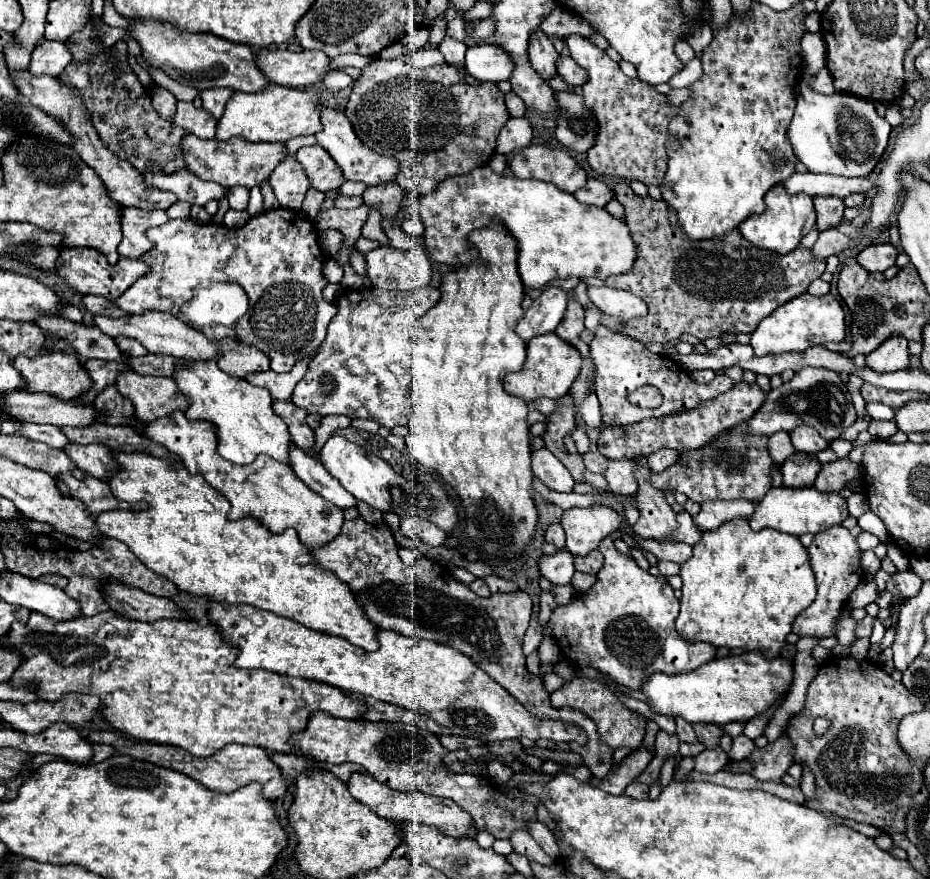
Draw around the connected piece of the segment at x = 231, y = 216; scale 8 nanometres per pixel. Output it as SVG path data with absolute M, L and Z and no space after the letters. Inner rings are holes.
M227 211L223 225L227 225L227 227L243 227L247 221L249 221L247 211Z

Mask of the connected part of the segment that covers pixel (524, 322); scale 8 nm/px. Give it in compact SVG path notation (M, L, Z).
M559 287L545 289L525 311L525 317L515 327L517 335L525 341L555 331L559 321L563 319L567 307L567 293Z

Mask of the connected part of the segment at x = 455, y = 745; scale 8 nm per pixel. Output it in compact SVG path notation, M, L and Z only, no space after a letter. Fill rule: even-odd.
M441 735L441 737L439 737L439 741L441 741L441 745L443 745L445 749L449 749L449 751L465 749L465 739L455 737L455 735Z

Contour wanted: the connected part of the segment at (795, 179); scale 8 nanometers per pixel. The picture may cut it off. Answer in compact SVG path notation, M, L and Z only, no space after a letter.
M795 173L791 179L783 181L787 193L807 193L815 195L837 195L845 199L851 193L869 193L875 185L869 179L847 179L835 175L813 175L813 173Z

